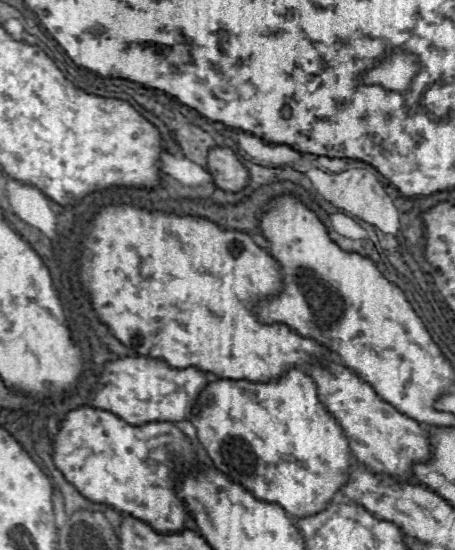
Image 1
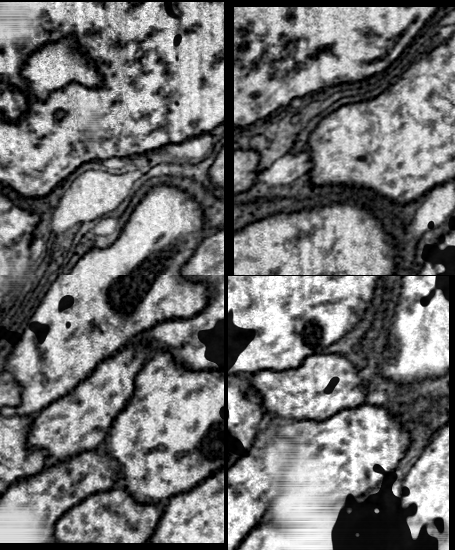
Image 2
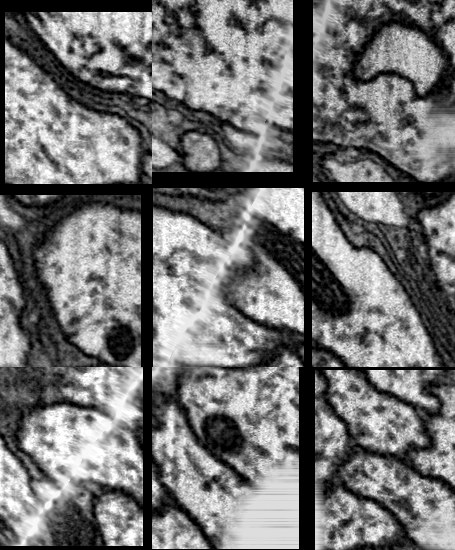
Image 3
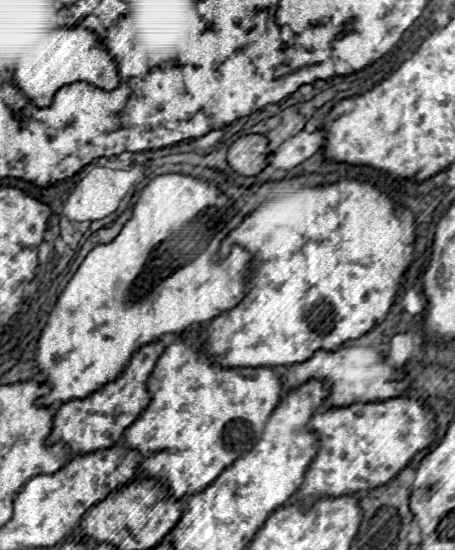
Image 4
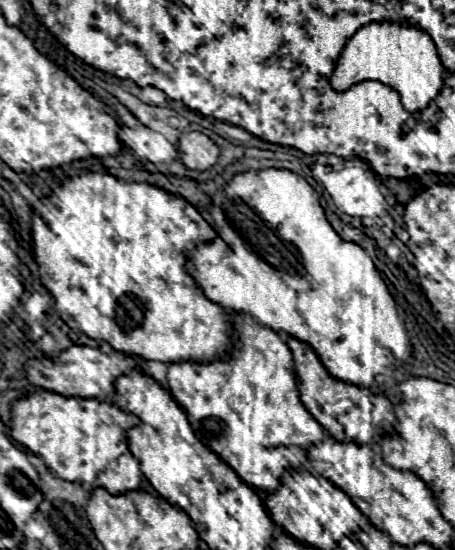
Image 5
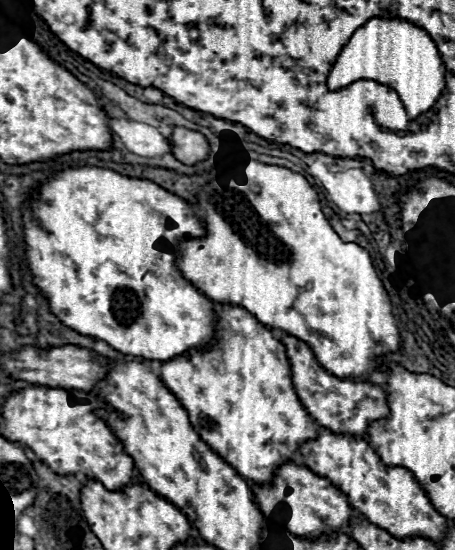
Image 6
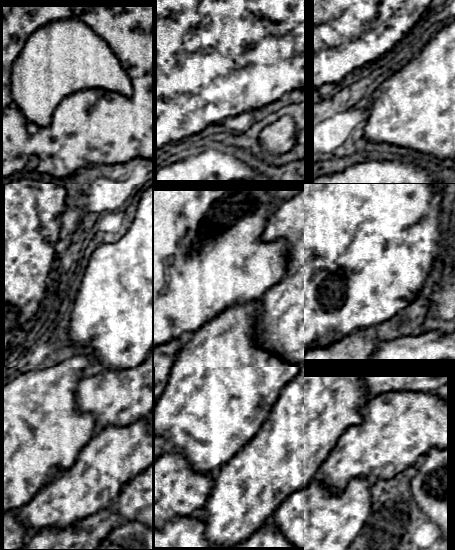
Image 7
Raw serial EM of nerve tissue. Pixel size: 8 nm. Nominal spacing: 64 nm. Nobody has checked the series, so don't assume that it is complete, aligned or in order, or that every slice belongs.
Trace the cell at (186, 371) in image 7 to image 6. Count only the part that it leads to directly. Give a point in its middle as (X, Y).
(239, 395)

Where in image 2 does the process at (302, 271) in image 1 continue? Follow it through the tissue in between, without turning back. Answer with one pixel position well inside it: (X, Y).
(113, 289)

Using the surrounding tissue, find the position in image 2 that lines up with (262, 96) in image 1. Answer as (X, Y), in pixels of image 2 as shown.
(188, 97)

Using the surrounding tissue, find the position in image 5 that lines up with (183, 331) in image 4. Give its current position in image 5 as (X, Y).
(271, 331)

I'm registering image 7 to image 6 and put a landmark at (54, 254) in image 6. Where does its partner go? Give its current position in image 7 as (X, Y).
(400, 246)

